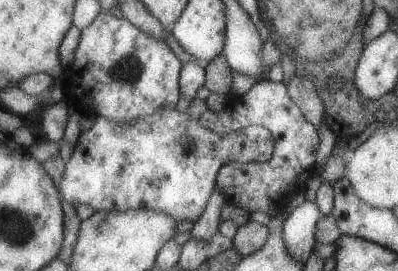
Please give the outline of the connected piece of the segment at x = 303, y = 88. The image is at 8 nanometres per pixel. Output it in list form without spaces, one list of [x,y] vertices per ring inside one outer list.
[[[298,74],[286,80],[288,96],[300,107],[302,114],[316,127],[326,120],[325,104],[318,94],[315,84]]]

